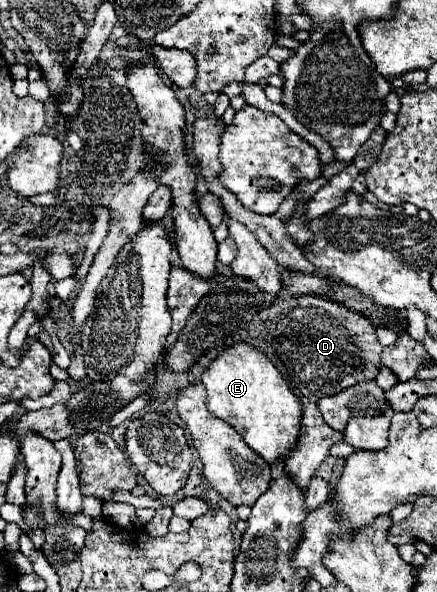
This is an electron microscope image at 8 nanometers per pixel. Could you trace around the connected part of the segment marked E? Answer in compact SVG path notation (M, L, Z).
M246 341L228 345L202 373L208 391L206 407L222 421L230 423L244 441L268 463L288 457L302 433L302 403L290 391L274 363Z

